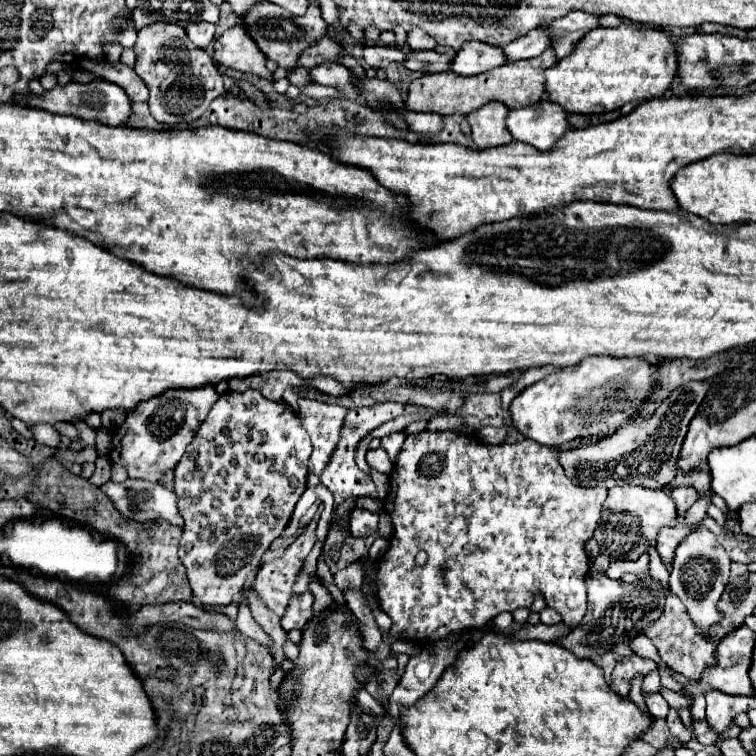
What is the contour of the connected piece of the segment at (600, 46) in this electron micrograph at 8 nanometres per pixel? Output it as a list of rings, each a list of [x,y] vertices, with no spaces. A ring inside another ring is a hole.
[[[626,20],[616,28],[596,28],[588,32],[568,56],[560,58],[552,68],[544,70],[546,78],[544,86],[550,102],[560,104],[566,112],[598,114],[618,110],[628,102],[646,102],[662,96],[670,88],[674,74],[676,74],[676,50],[670,36],[660,28],[648,28]]]

